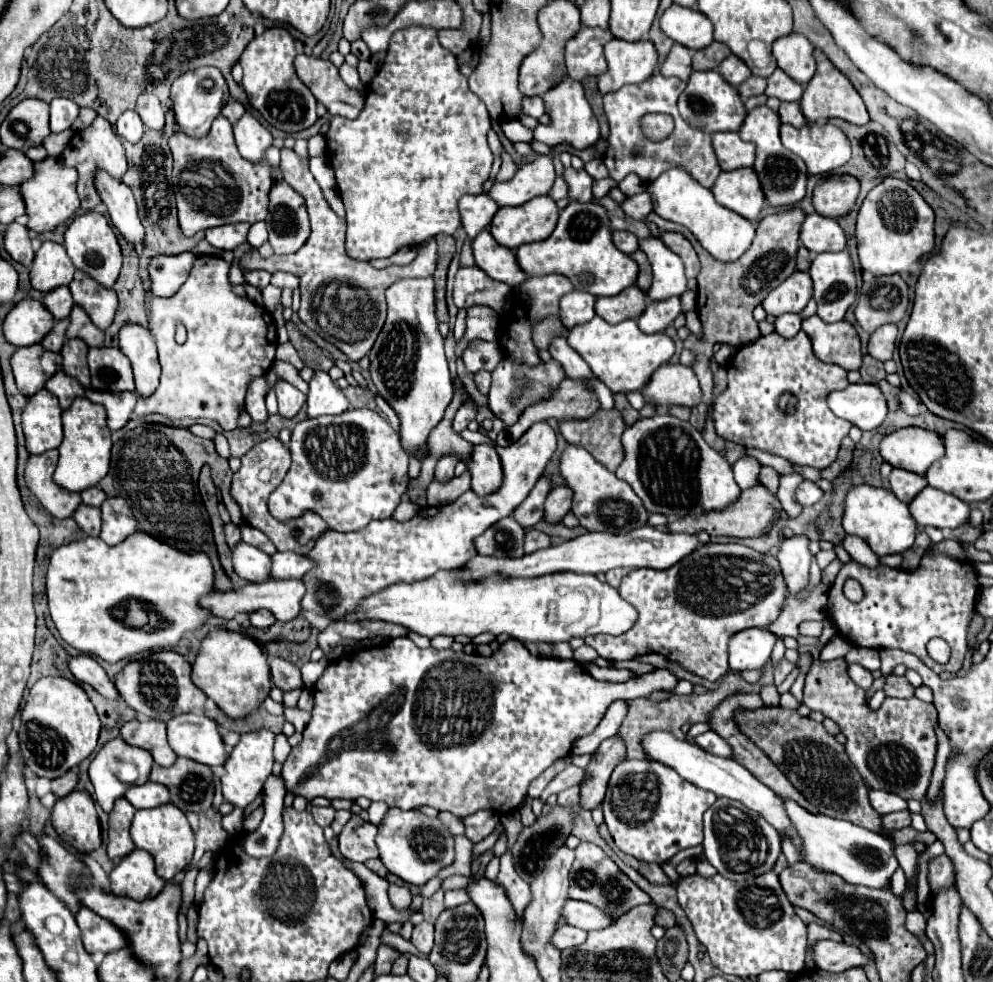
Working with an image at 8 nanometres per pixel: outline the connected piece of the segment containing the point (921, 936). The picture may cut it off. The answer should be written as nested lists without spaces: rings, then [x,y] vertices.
[[[917,908],[907,912],[905,925],[906,929],[921,941],[928,955],[934,953],[934,946],[925,933],[926,919]]]

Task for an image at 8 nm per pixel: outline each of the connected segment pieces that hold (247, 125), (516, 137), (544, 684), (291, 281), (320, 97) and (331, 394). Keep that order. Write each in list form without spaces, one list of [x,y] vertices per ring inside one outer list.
[[[248,111],[234,125],[234,139],[238,151],[250,161],[262,159],[262,151],[272,145],[270,131]]]
[[[506,119],[502,121],[502,131],[506,135],[506,139],[510,139],[512,143],[518,143],[518,141],[532,141],[532,131],[526,129],[518,119]]]
[[[398,637],[392,639],[388,645],[384,647],[370,647],[370,649],[356,649],[344,657],[340,657],[340,661],[330,661],[326,671],[322,673],[322,677],[316,681],[312,693],[314,693],[314,709],[312,709],[312,719],[308,723],[308,727],[304,729],[304,739],[300,745],[296,745],[292,749],[292,753],[288,755],[284,769],[282,769],[282,777],[286,781],[288,791],[294,791],[296,795],[306,797],[308,801],[312,801],[314,797],[322,795],[326,799],[358,799],[358,797],[368,797],[370,801],[384,801],[388,807],[400,807],[400,809],[418,809],[422,805],[434,807],[438,811],[450,811],[456,817],[466,817],[470,813],[476,813],[478,809],[490,809],[496,811],[498,815],[506,815],[510,811],[514,811],[526,797],[528,785],[532,779],[536,779],[544,769],[548,769],[556,759],[570,755],[572,743],[582,737],[588,735],[596,729],[596,725],[602,721],[606,709],[610,707],[610,703],[618,701],[618,699],[636,699],[636,697],[644,697],[654,689],[674,689],[678,683],[678,679],[668,673],[658,669],[656,673],[638,677],[638,679],[628,679],[624,683],[610,683],[610,681],[596,681],[582,665],[578,665],[576,661],[562,661],[562,659],[546,659],[546,657],[534,657],[528,653],[528,649],[516,641],[516,639],[508,639],[506,643],[500,645],[500,649],[492,655],[492,657],[480,657],[480,655],[466,655],[466,653],[456,653],[452,649],[444,649],[444,651],[436,651],[434,647],[428,649],[420,649],[416,647],[408,637]]]
[[[278,271],[278,273],[272,273],[272,285],[276,285],[276,287],[280,287],[280,289],[284,289],[284,287],[288,287],[288,289],[296,289],[298,287],[298,277],[294,277],[292,273],[282,273],[282,271]]]
[[[298,55],[294,67],[300,81],[312,91],[316,101],[322,103],[332,117],[340,115],[354,119],[360,115],[364,107],[364,93],[348,87],[330,61]]]
[[[314,369],[314,377],[310,379],[310,393],[308,393],[306,405],[308,405],[310,417],[340,415],[350,409],[350,403],[344,397],[342,389],[322,369]]]

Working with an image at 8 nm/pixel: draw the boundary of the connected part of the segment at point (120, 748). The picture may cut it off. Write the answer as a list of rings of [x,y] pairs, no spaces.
[[[120,737],[108,741],[96,753],[96,757],[90,763],[90,781],[92,781],[94,789],[96,789],[96,801],[98,801],[98,805],[106,813],[110,813],[112,811],[112,803],[118,797],[124,797],[124,793],[132,785],[144,785],[148,781],[150,769],[152,769],[152,755],[150,755],[150,751],[140,749],[140,747],[132,747],[126,741],[122,741]]]

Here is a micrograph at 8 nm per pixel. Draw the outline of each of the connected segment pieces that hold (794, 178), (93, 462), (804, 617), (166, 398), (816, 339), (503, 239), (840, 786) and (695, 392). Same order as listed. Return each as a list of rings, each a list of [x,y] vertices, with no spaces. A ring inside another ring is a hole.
[[[762,105],[762,107],[756,107],[756,109],[748,111],[742,127],[738,129],[738,135],[740,135],[740,139],[756,145],[754,171],[760,179],[760,185],[762,185],[762,191],[764,191],[764,197],[766,197],[768,205],[770,207],[794,207],[806,195],[808,173],[806,173],[804,161],[798,155],[794,155],[792,151],[786,151],[782,147],[778,131],[780,131],[778,113],[768,111],[768,107]]]
[[[86,397],[74,399],[70,409],[62,413],[62,425],[64,425],[64,441],[58,447],[60,461],[54,471],[54,481],[74,493],[82,493],[88,487],[98,485],[98,481],[108,473],[110,469],[110,429],[106,425],[106,409],[102,405],[92,403]]]
[[[818,583],[804,601],[788,597],[778,619],[768,627],[768,631],[772,631],[776,637],[798,637],[800,623],[822,621],[826,617],[826,599],[828,587],[824,583]]]
[[[200,255],[192,265],[192,271],[186,283],[180,287],[174,299],[156,297],[150,301],[148,329],[154,335],[156,345],[158,345],[162,377],[160,377],[158,389],[148,399],[138,397],[138,403],[134,409],[134,415],[138,419],[150,413],[158,413],[158,415],[168,417],[170,421],[210,419],[210,421],[216,421],[224,431],[232,431],[238,427],[240,403],[246,397],[246,387],[250,385],[254,377],[264,375],[272,367],[278,339],[276,339],[276,323],[272,315],[268,313],[268,321],[262,321],[264,309],[256,305],[254,301],[250,301],[248,297],[238,297],[234,293],[232,283],[228,281],[230,267],[232,265],[226,263],[220,255]],[[178,321],[182,321],[188,331],[188,341],[184,345],[178,345],[174,341]]]
[[[814,315],[802,321],[802,331],[810,337],[812,351],[820,361],[840,365],[846,371],[860,367],[860,339],[848,321],[822,323],[818,315]]]
[[[534,197],[522,207],[500,207],[490,223],[496,243],[516,251],[530,241],[544,241],[552,235],[558,221],[558,207],[548,197]]]
[[[784,707],[762,709],[738,709],[734,711],[734,723],[768,759],[790,779],[790,783],[818,809],[818,813],[846,819],[868,831],[882,831],[882,815],[870,805],[870,787],[862,781],[856,767],[848,759],[844,745],[840,745],[822,723],[802,717],[798,711]]]
[[[666,363],[654,371],[642,395],[646,405],[652,405],[656,411],[668,411],[670,407],[696,407],[702,393],[692,367]]]

